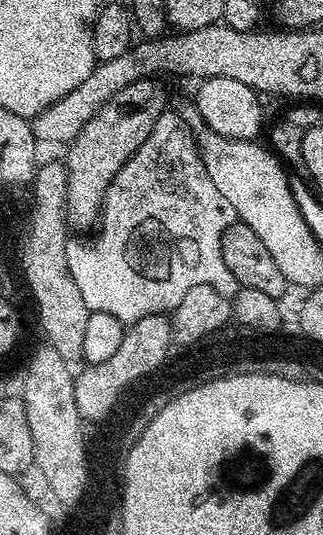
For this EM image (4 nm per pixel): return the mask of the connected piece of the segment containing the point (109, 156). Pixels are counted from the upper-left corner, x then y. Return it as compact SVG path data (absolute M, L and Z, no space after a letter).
M145 77L126 85L74 137L74 141L67 144L68 185L66 188L66 223L73 232L88 231L97 226L104 210L104 198L114 181L114 177L130 161L130 157L150 137L150 133L158 117L165 114L164 102L168 95L164 87L152 77Z

